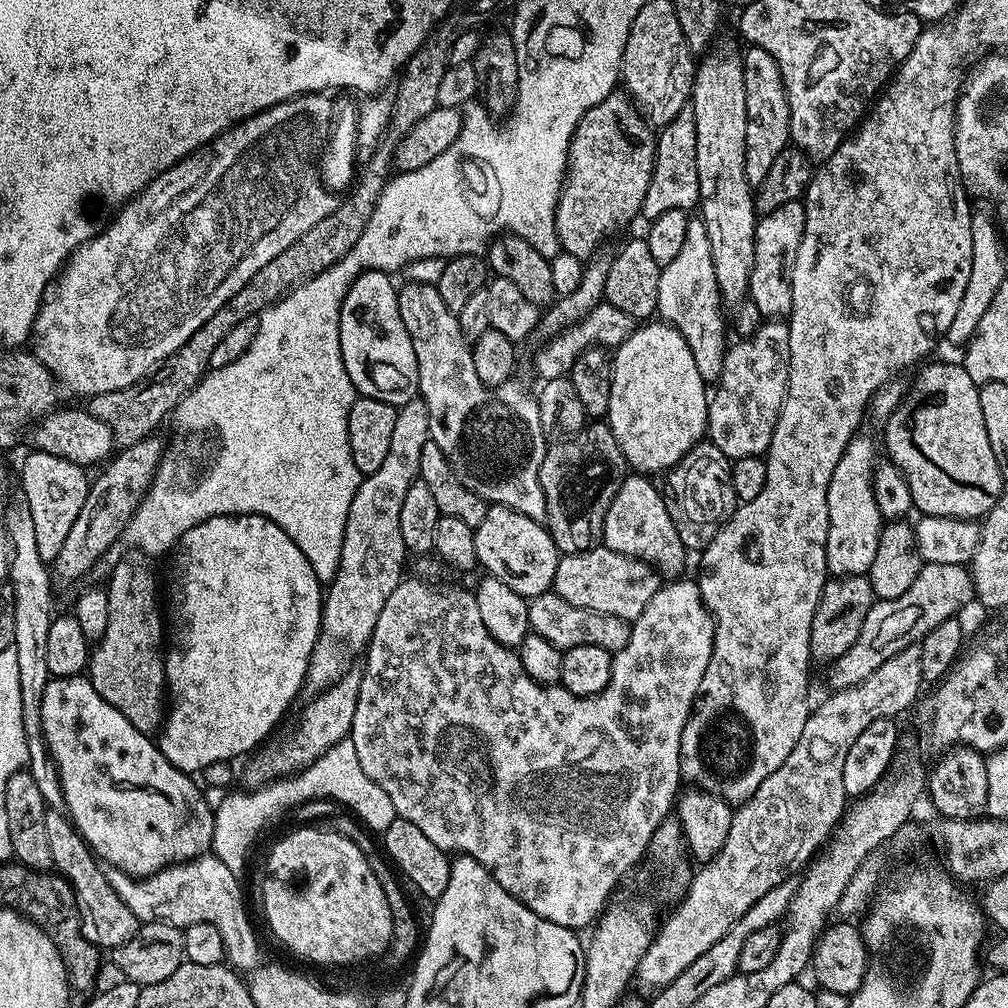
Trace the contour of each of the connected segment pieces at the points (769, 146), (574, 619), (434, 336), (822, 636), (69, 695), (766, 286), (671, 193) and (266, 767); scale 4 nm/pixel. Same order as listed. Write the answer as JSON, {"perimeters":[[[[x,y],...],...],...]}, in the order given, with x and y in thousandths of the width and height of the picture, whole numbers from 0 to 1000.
{"perimeters":[[[[743,47],[737,53],[738,84],[740,85],[740,177],[743,183],[752,185],[764,173],[768,157],[776,148],[783,146],[784,109],[782,108],[782,90],[778,87],[778,78],[772,62],[760,54],[760,50]]],[[[547,585],[524,595],[524,622],[538,633],[542,633],[542,637],[557,645],[569,641],[597,641],[597,645],[608,649],[617,645],[621,637],[625,637],[627,624],[624,616],[609,613],[609,609],[593,609],[577,601],[565,601],[562,593]]],[[[432,282],[402,283],[395,289],[395,308],[415,355],[415,393],[427,407],[427,436],[444,454],[458,482],[474,494],[514,506],[522,514],[543,517],[536,467],[545,438],[534,415],[532,393],[505,379],[491,386],[492,397],[488,397],[489,390],[470,367],[468,343],[458,331],[455,313],[438,300]]],[[[825,571],[815,581],[815,589],[812,593],[812,601],[808,605],[808,617],[804,621],[804,645],[806,655],[820,661],[829,655],[851,633],[855,625],[855,617],[859,617],[859,609],[863,609],[870,596],[865,578],[860,571]]],[[[82,670],[50,674],[42,688],[41,708],[45,736],[62,776],[63,802],[80,831],[104,858],[142,871],[169,857],[193,853],[209,842],[212,802],[198,787],[199,779],[194,779],[188,767],[174,762],[159,747],[150,729],[136,724],[121,707],[113,704],[93,685],[90,675]]],[[[794,198],[780,200],[780,204],[772,204],[772,208],[757,211],[750,220],[750,235],[748,236],[748,262],[742,277],[741,297],[752,304],[755,314],[781,315],[786,312],[786,269],[788,256],[792,256],[792,244],[796,244],[796,232],[800,224],[800,208]]],[[[681,105],[651,135],[651,160],[641,188],[641,196],[635,205],[640,219],[661,212],[661,208],[687,208],[694,201],[692,188],[692,133],[688,129],[688,109]]],[[[351,661],[331,681],[309,691],[305,695],[306,699],[298,706],[298,715],[278,735],[271,733],[245,755],[247,758],[242,766],[242,774],[246,778],[243,779],[247,783],[259,782],[261,778],[266,778],[269,774],[277,774],[280,770],[299,766],[301,762],[311,758],[316,750],[323,748],[327,740],[342,733],[349,724],[351,704],[355,700],[355,685],[359,681],[360,672],[360,666]]]]}

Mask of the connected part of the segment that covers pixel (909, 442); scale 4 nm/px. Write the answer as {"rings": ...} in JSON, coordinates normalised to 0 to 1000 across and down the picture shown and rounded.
{"rings":[[[955,360],[920,361],[912,366],[914,369],[910,371],[905,386],[900,386],[896,397],[876,422],[880,455],[895,466],[903,482],[906,505],[910,509],[971,517],[980,511],[998,487],[998,477],[990,467],[990,457],[986,454],[986,445],[982,443],[982,434],[978,432],[978,415],[974,415],[974,403],[970,400],[972,386],[962,371],[958,371]]]}

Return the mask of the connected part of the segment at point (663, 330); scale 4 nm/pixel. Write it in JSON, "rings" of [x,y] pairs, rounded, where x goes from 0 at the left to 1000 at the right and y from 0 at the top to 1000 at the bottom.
{"rings":[[[639,319],[634,323],[628,324],[627,330],[621,335],[621,339],[617,339],[609,347],[609,352],[607,353],[607,378],[605,379],[605,403],[601,414],[601,420],[607,426],[609,435],[617,446],[620,456],[623,458],[624,465],[630,466],[635,470],[662,469],[663,465],[671,461],[689,440],[695,439],[699,436],[702,427],[704,389],[703,386],[698,386],[701,385],[700,378],[696,375],[696,371],[692,371],[692,363],[688,359],[688,351],[685,351],[685,343],[681,343],[681,335],[677,335],[677,331],[673,331],[673,327],[669,327],[663,321],[658,319],[647,320],[651,319]]]}

